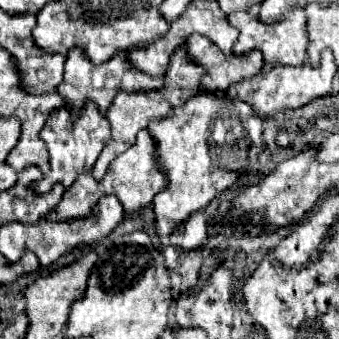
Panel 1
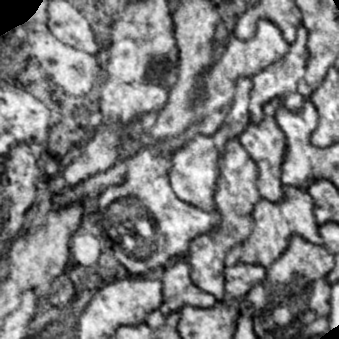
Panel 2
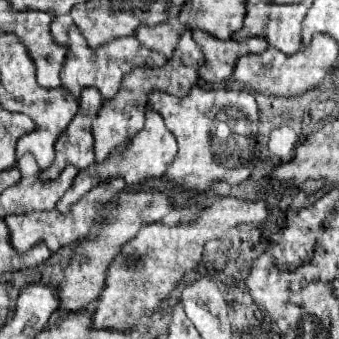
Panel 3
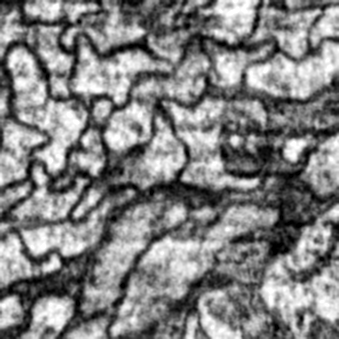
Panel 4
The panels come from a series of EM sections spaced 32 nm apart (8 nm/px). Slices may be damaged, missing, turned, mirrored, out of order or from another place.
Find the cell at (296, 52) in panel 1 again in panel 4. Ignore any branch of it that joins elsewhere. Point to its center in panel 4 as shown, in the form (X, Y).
(289, 29)

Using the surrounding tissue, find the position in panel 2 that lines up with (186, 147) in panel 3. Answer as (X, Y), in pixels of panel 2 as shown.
(166, 197)

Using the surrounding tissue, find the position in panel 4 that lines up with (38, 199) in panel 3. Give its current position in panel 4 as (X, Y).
(50, 211)

